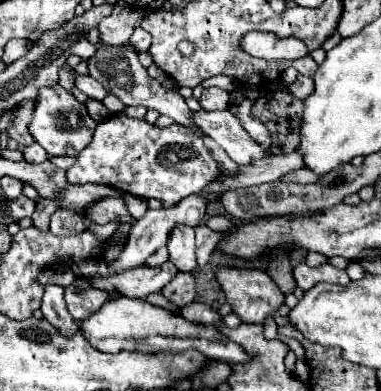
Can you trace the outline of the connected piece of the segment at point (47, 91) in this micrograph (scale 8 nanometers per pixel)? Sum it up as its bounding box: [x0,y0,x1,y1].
[28,85,94,157]

